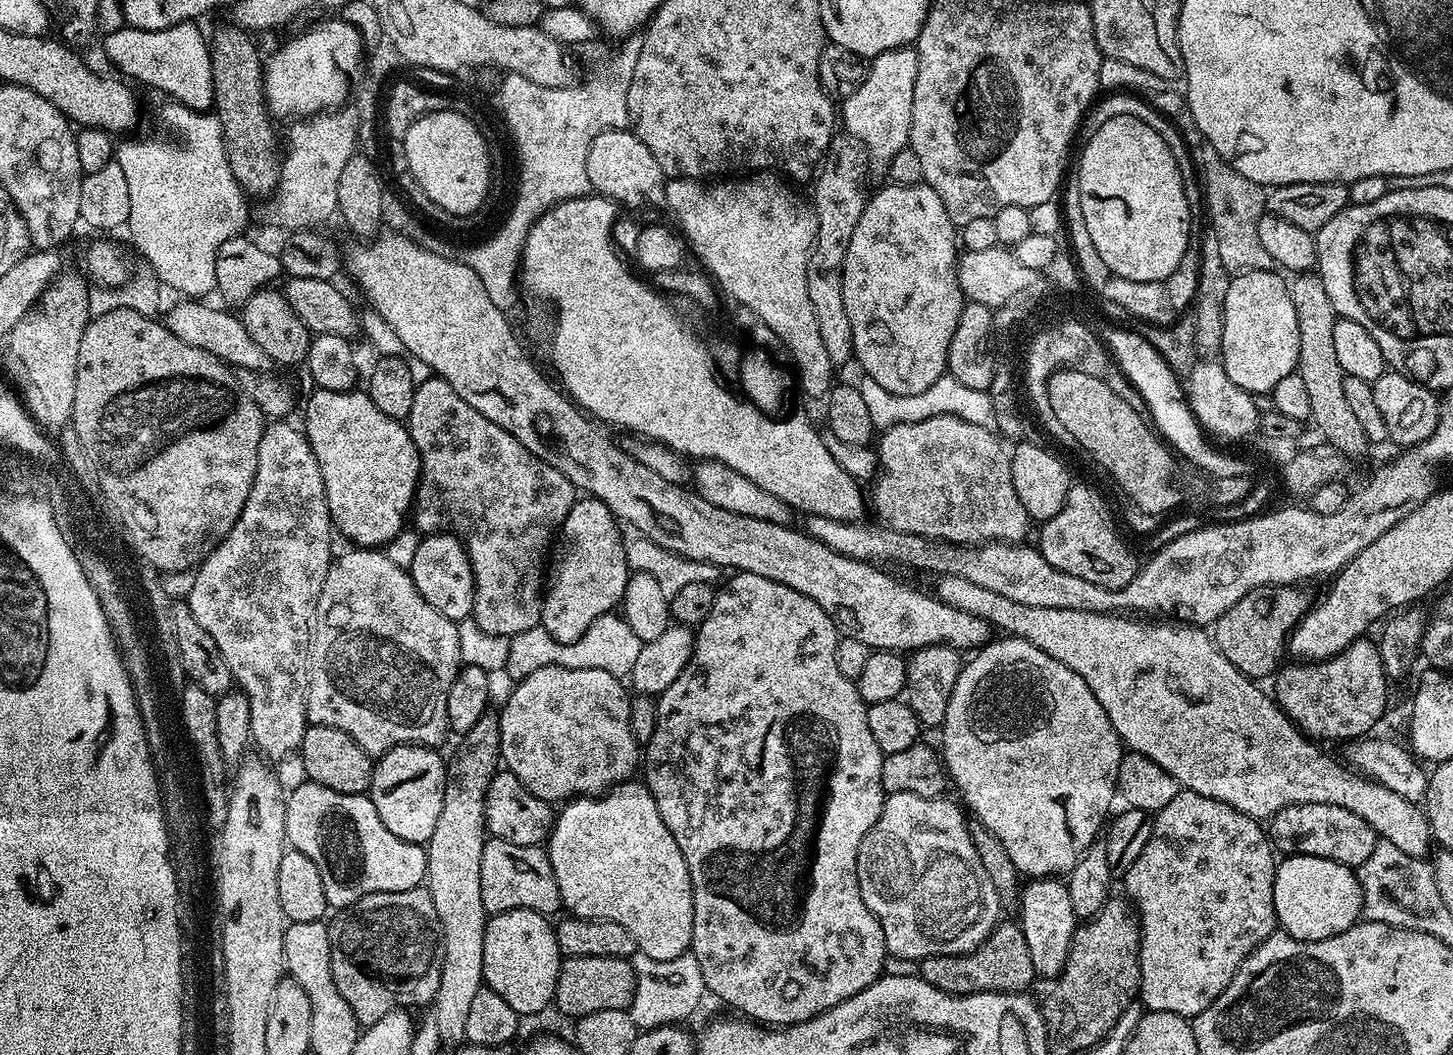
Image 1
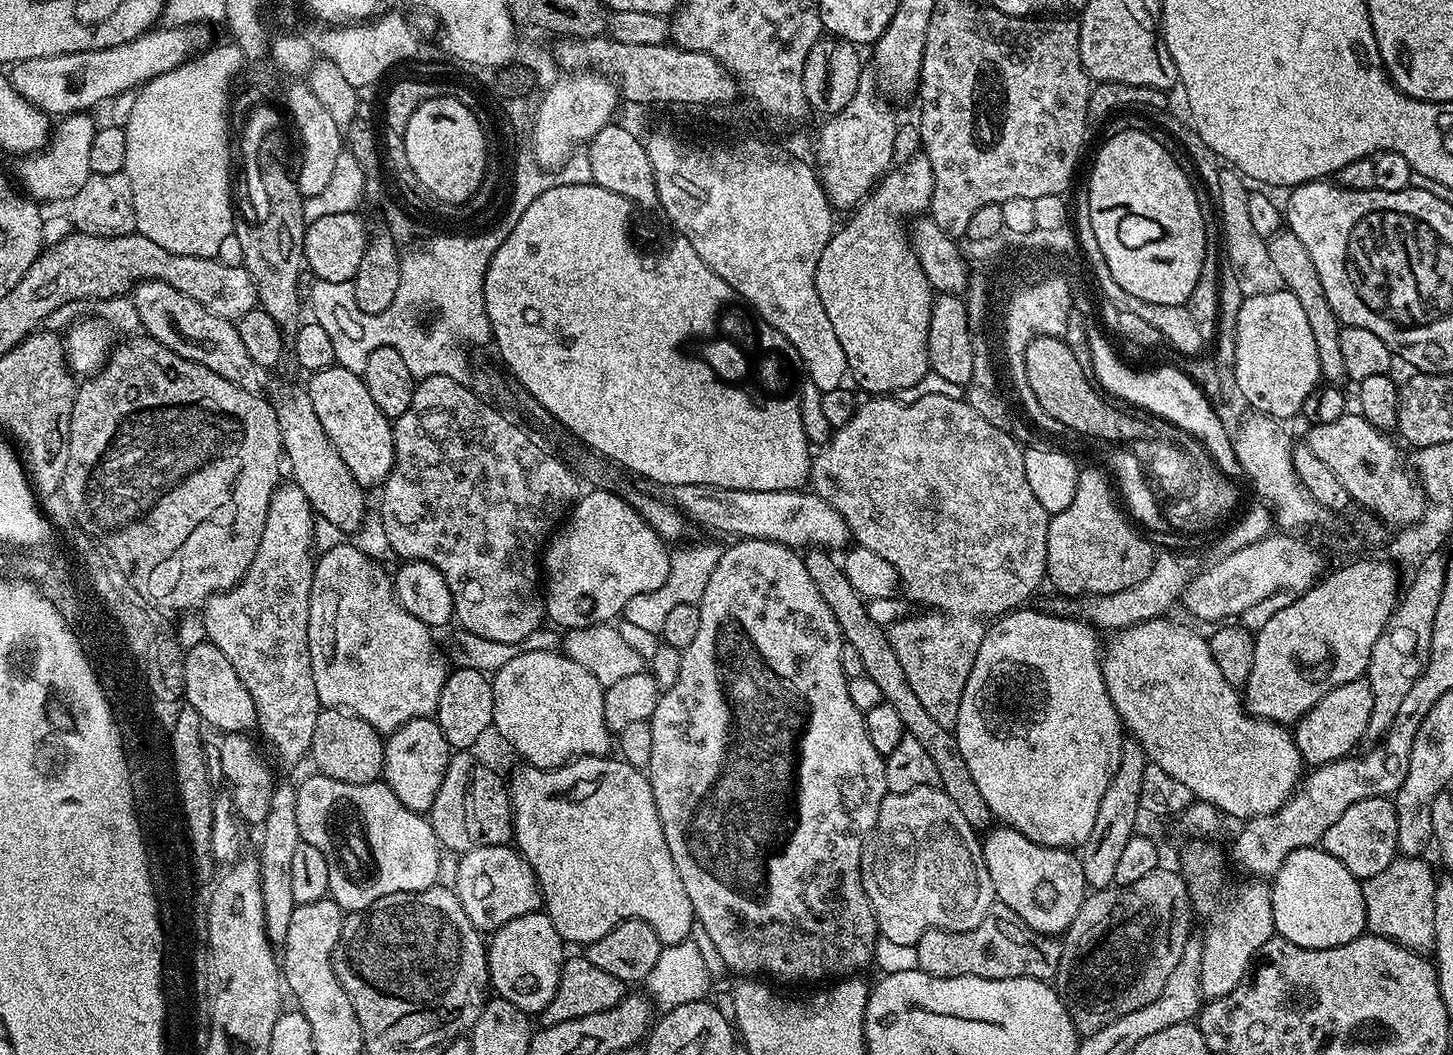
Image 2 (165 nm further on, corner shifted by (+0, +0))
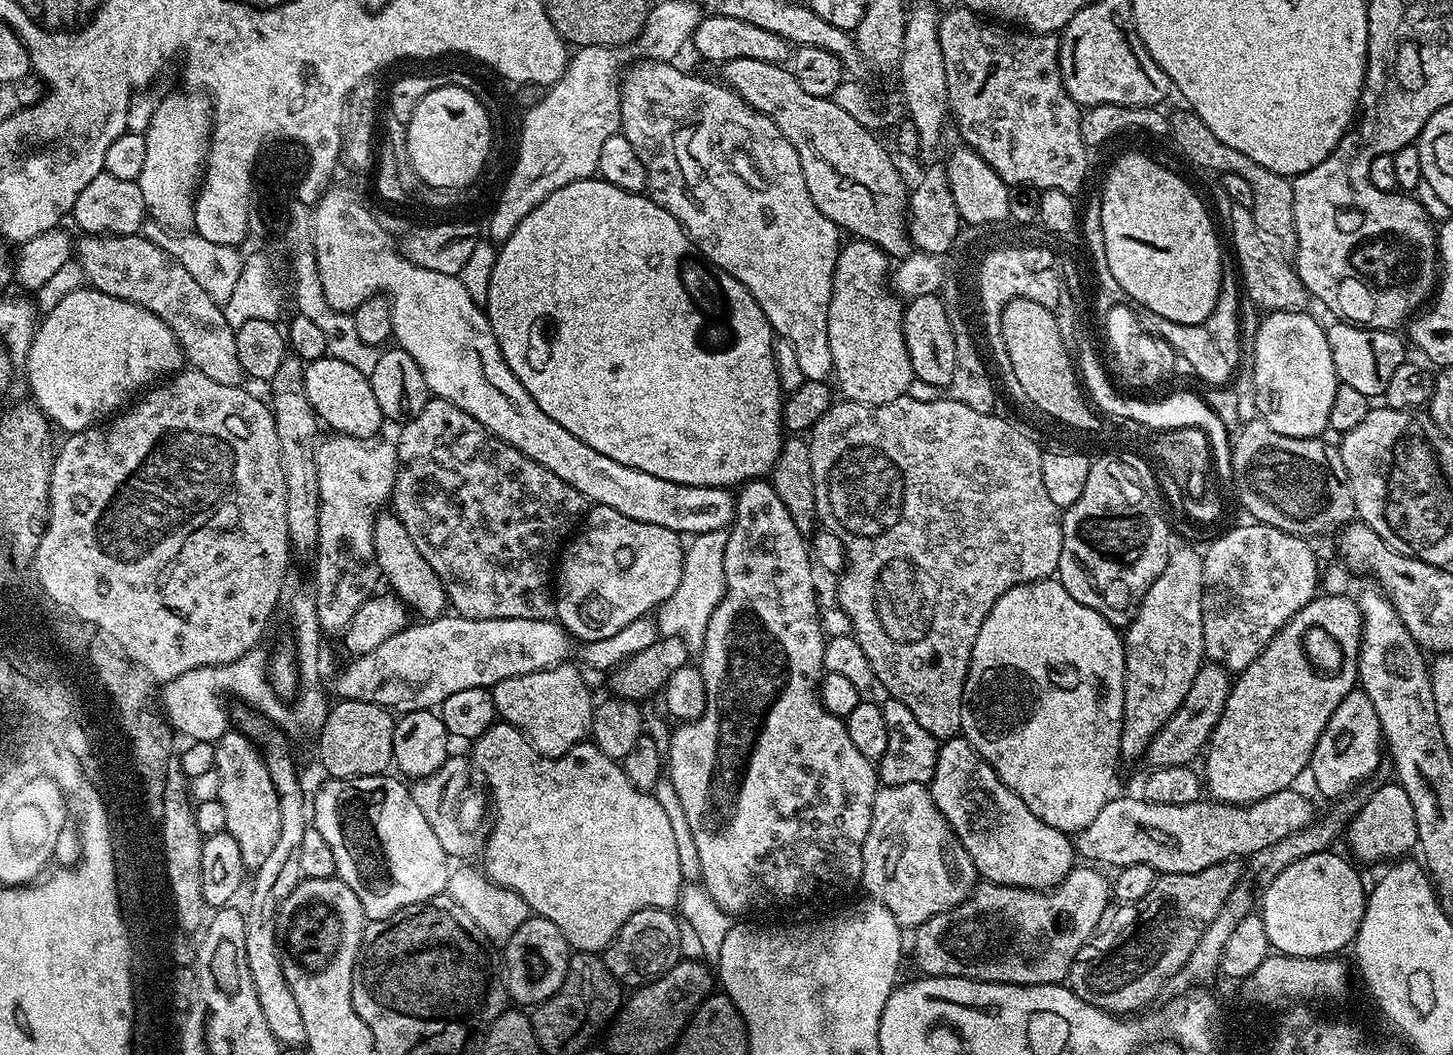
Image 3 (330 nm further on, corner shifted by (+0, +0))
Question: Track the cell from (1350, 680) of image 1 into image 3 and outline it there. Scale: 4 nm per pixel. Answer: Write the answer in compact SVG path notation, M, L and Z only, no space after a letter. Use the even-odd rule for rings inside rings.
M1354 690L1338 702L1338 710L1330 714L1330 722L1326 722L1326 730L1318 738L1314 746L1310 776L1316 788L1324 796L1339 798L1349 795L1365 780L1375 777L1377 768L1381 767L1382 733L1380 719L1374 714L1374 702L1362 690Z

